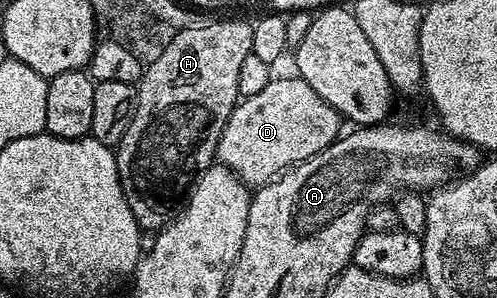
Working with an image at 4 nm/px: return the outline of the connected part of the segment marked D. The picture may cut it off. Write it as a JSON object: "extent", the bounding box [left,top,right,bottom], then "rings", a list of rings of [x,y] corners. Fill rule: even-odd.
{"extent":[217,76,343,188],"rings":[[[274,76],[258,95],[241,99],[234,107],[232,116],[228,116],[228,124],[220,136],[217,161],[227,166],[247,186],[257,188],[274,181],[279,174],[289,170],[290,167],[299,166],[304,160],[324,152],[324,148],[338,141],[343,130],[342,115],[336,112],[336,108],[320,100],[320,96],[316,96],[312,84],[297,76],[291,78]]]}

